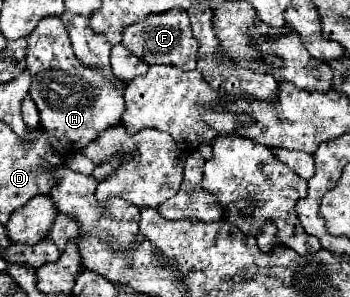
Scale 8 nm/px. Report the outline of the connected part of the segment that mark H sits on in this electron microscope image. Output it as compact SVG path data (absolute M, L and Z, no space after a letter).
M45 17L39 21L35 33L31 33L27 41L27 69L33 77L29 95L39 109L41 127L53 137L59 137L61 147L71 153L79 152L93 141L99 131L119 125L119 119L125 113L123 93L127 81L113 73L103 73L83 65L75 57L69 33L59 17Z

